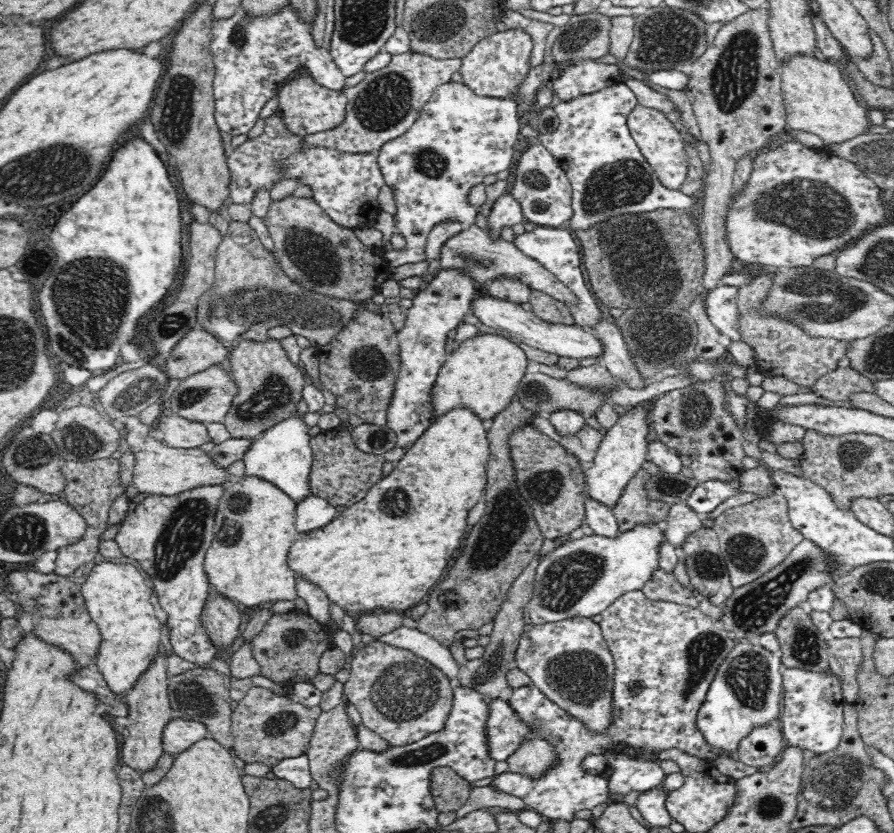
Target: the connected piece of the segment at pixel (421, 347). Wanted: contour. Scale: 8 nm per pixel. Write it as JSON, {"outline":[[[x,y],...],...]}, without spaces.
{"outline":[[[444,268],[424,286],[411,295],[413,305],[407,310],[404,327],[397,331],[400,347],[400,370],[386,410],[386,424],[396,433],[396,447],[406,449],[424,434],[435,418],[432,389],[440,367],[446,362],[446,334],[456,328],[462,318],[471,312],[470,304],[476,294],[475,277],[467,270]]]}

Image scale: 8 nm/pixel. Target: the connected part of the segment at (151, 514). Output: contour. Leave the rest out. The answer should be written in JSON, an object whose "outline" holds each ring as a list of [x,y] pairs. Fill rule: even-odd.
{"outline":[[[226,483],[194,486],[172,496],[138,493],[129,502],[128,512],[114,541],[122,558],[140,564],[149,575],[162,610],[167,614],[168,640],[173,654],[206,669],[206,662],[218,656],[203,627],[200,614],[206,596],[212,590],[204,570],[204,561],[215,538],[215,515]]]}

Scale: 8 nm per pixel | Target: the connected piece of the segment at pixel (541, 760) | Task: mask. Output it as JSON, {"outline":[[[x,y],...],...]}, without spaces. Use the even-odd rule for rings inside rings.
{"outline":[[[527,737],[504,761],[507,763],[508,772],[540,776],[554,764],[554,760],[556,760],[556,751],[550,747],[550,743]]]}

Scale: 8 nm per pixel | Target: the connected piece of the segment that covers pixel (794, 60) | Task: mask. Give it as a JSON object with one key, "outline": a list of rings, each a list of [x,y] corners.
{"outline":[[[794,55],[780,61],[780,89],[786,110],[787,129],[803,130],[819,136],[825,143],[838,144],[864,134],[871,124],[866,108],[858,104],[842,67],[818,60],[814,55]]]}

